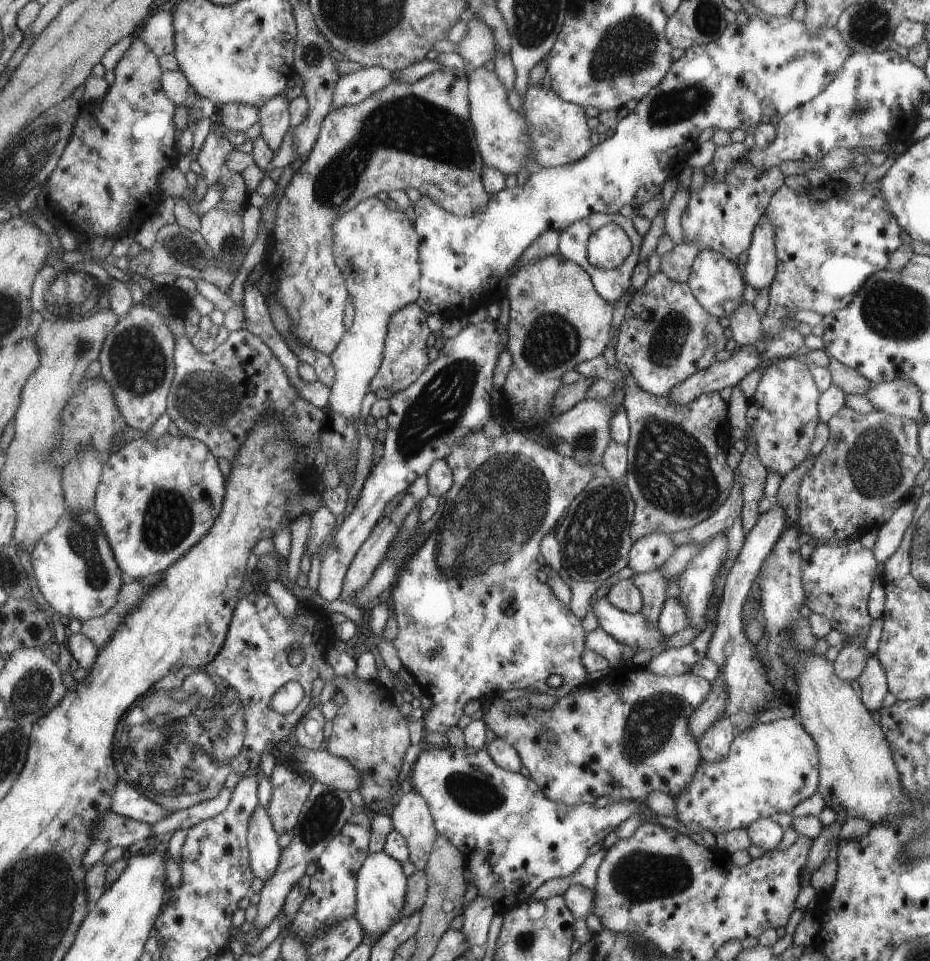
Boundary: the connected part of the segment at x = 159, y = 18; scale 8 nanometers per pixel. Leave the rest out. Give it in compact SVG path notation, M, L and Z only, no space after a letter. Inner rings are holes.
M171 11L157 12L145 22L139 37L150 47L155 56L169 54L175 50L175 28Z

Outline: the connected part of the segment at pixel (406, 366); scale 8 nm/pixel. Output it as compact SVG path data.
M411 303L405 308L397 310L387 326L385 352L383 353L382 364L378 368L378 373L371 378L370 392L380 394L383 390L387 393L396 393L413 382L416 382L419 374L423 373L427 366L427 342L425 338L429 336L429 328L425 324L425 314L416 303Z

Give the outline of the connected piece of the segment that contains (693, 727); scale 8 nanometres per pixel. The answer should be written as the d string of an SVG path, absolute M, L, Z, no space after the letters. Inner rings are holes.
M715 676L711 680L710 693L707 694L706 701L691 714L691 720L687 722L687 732L691 734L691 738L699 740L701 734L724 715L725 706L727 706L727 692L721 676Z

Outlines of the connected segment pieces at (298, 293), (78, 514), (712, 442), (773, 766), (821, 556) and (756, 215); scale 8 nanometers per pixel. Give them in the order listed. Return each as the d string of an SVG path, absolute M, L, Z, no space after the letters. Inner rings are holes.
M439 68L416 82L389 82L358 104L332 109L323 118L313 148L293 173L275 208L273 256L279 256L280 263L275 272L279 286L272 295L285 308L293 336L319 354L329 356L342 341L341 334L346 333L343 308L348 293L331 250L330 227L335 218L379 192L407 189L417 190L420 196L427 196L435 206L450 214L472 216L485 208L490 196L482 186L482 166L470 123L467 76L457 68Z
M96 508L67 510L59 524L39 538L30 557L38 588L59 615L86 622L104 616L117 604L126 577L117 563L115 550L103 530Z
M625 372L625 396L623 396L623 410L625 410L627 422L630 424L630 435L626 443L626 460L627 460L627 474L625 474L626 488L630 491L630 494L634 498L634 517L630 523L630 539L639 539L647 534L653 534L655 532L670 533L678 532L681 530L689 529L691 526L695 526L697 522L702 522L705 518L714 514L719 506L723 505L723 502L728 498L731 488L731 482L733 482L733 472L729 470L729 466L725 464L725 454L727 454L727 448L729 448L730 430L731 426L727 422L727 404L721 400L719 392L707 392L707 394L699 394L695 400L679 406L675 402L669 402L669 398L666 395L653 395L648 394L641 387L637 386L637 382Z
M797 717L791 718L779 718L779 720L774 720L767 724L757 724L757 726L751 726L743 732L734 736L733 741L730 743L727 756L719 762L705 762L701 760L698 766L695 766L695 773L691 776L691 782L687 788L683 788L679 794L675 796L670 796L673 799L675 805L675 818L679 823L686 827L686 832L688 834L699 834L702 831L708 831L713 836L717 836L719 832L729 832L729 830L746 830L751 822L757 820L757 818L770 818L772 814L778 815L779 813L789 813L791 809L805 800L805 798L810 798L811 794L814 794L818 789L818 750L815 746L814 740L811 738L809 732L805 730L798 722Z
M856 539L839 546L816 543L813 552L801 562L801 581L805 604L812 613L823 616L835 632L847 636L845 644L863 646L872 619L867 611L867 600L877 566L872 550L864 548Z
M735 161L723 179L716 182L711 175L698 191L689 192L689 201L681 212L682 242L695 244L697 252L709 248L733 262L741 252L750 249L754 228L767 207L769 196L784 184L784 175L775 166L747 166L747 162Z

